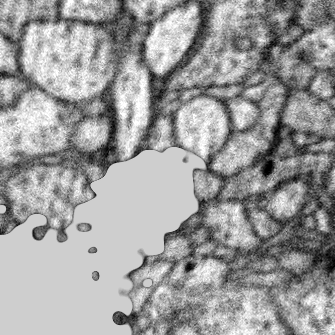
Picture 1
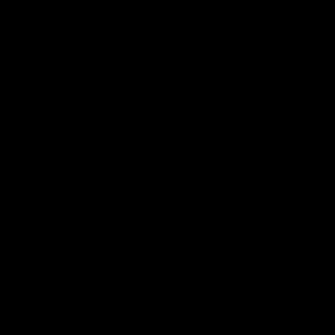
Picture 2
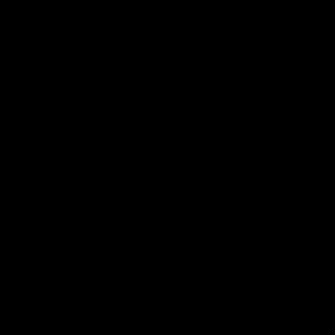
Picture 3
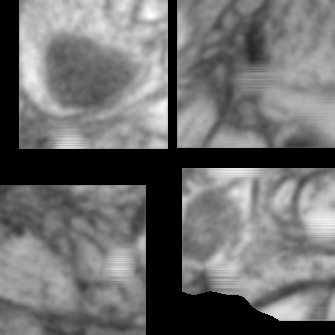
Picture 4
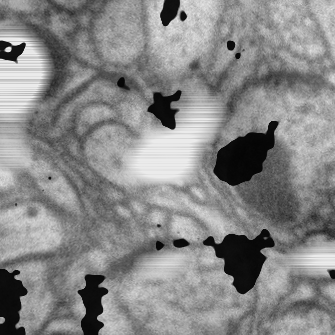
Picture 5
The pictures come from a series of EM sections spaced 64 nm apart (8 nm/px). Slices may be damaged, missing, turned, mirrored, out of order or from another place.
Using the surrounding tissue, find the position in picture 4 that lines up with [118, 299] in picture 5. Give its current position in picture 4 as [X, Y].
[287, 90]

